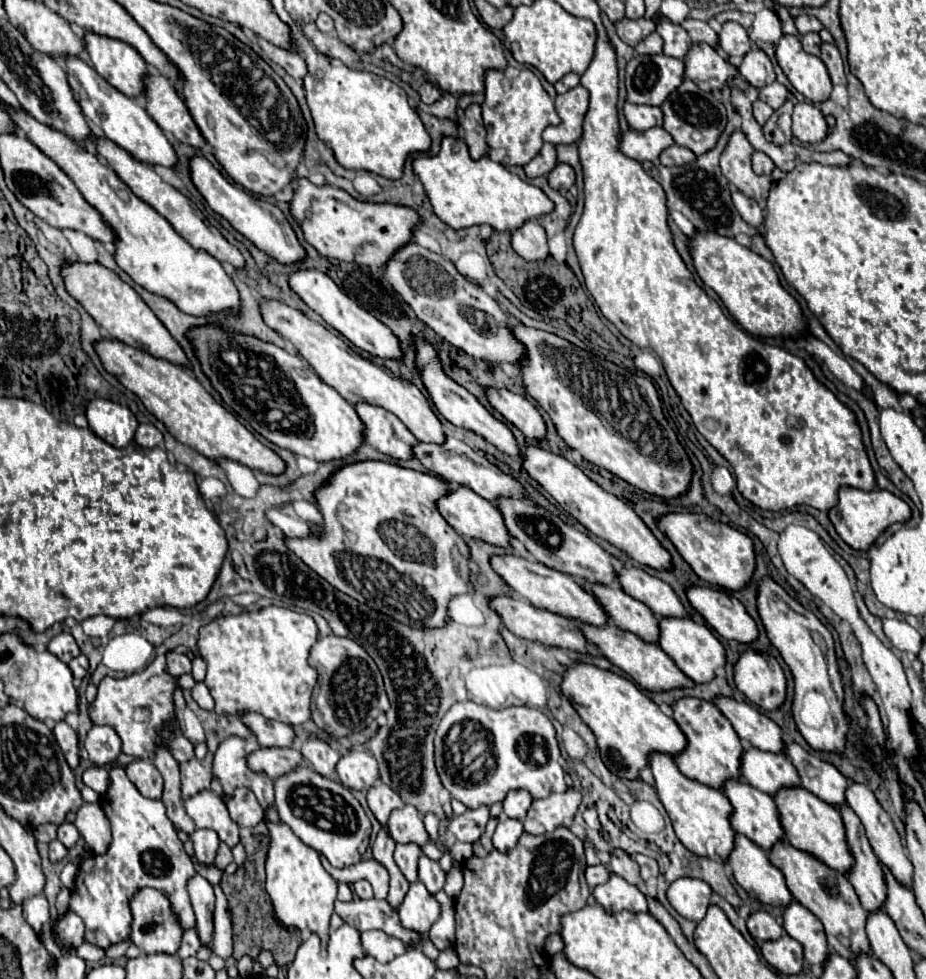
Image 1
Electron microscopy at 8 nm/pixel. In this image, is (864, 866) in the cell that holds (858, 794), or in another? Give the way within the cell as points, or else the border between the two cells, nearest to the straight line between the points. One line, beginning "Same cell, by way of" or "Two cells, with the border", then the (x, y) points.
Two cells, with the border (847, 805), (854, 810), (856, 816), (862, 821), (866, 836), (869, 838), (870, 844), (878, 855), (883, 867)

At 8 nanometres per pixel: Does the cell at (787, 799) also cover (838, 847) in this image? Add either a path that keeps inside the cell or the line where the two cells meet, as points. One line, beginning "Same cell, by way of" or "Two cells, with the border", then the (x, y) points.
Same cell, by way of (836, 842)

